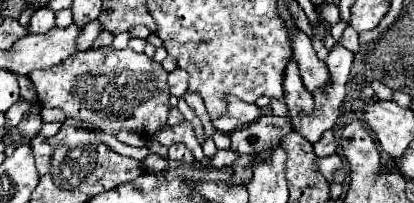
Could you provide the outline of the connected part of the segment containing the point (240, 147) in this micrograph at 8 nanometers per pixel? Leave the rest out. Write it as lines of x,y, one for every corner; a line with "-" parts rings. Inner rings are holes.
266,114
256,122
244,126
242,130
234,130
232,150
238,154
252,154
266,148
274,148
288,132
292,132
292,120

